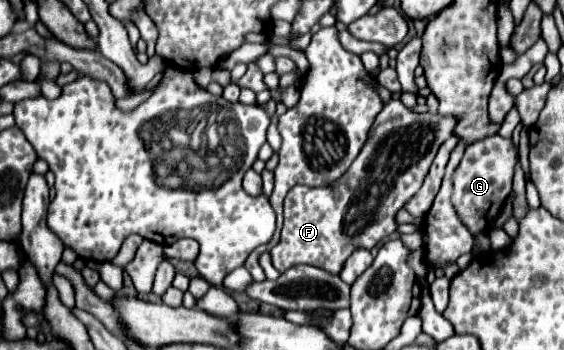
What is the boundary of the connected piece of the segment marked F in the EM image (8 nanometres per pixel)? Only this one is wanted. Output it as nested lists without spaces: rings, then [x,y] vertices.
[[[388,100],[380,114],[376,116],[368,140],[350,166],[350,170],[334,182],[334,186],[326,188],[308,188],[308,186],[294,186],[290,188],[286,200],[283,202],[284,222],[281,230],[280,242],[270,250],[272,264],[278,272],[294,264],[312,264],[330,274],[338,274],[350,252],[356,248],[372,248],[384,236],[390,236],[396,230],[394,216],[396,212],[410,200],[410,196],[422,186],[422,180],[444,140],[452,136],[456,120],[452,116],[438,116],[438,114],[404,114],[406,108],[400,100]]]

